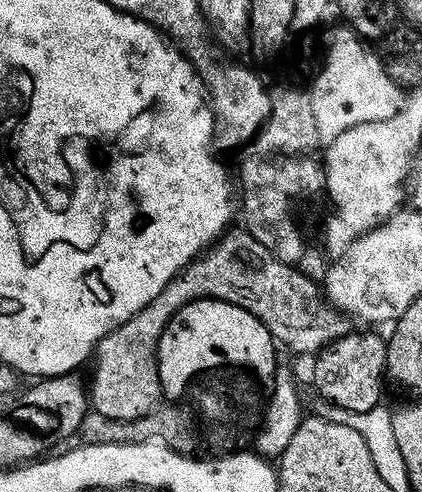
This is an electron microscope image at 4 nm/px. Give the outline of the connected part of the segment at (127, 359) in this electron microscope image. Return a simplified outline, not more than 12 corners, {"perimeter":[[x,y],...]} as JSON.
{"perimeter":[[228,227],[93,353],[90,411],[161,400],[173,314],[224,300],[308,357],[352,331],[298,267]]}

